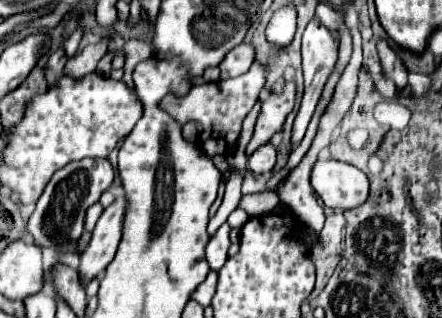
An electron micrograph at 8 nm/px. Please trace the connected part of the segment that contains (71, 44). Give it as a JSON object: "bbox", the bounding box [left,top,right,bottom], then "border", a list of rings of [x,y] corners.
{"bbox":[64,28,84,56],"border":[[[80,28],[80,30],[76,30],[68,40],[66,40],[66,44],[64,44],[64,48],[66,48],[66,54],[68,56],[74,56],[76,54],[76,50],[78,50],[78,44],[80,44],[80,40],[82,40],[82,36],[84,36],[84,28]]]}

